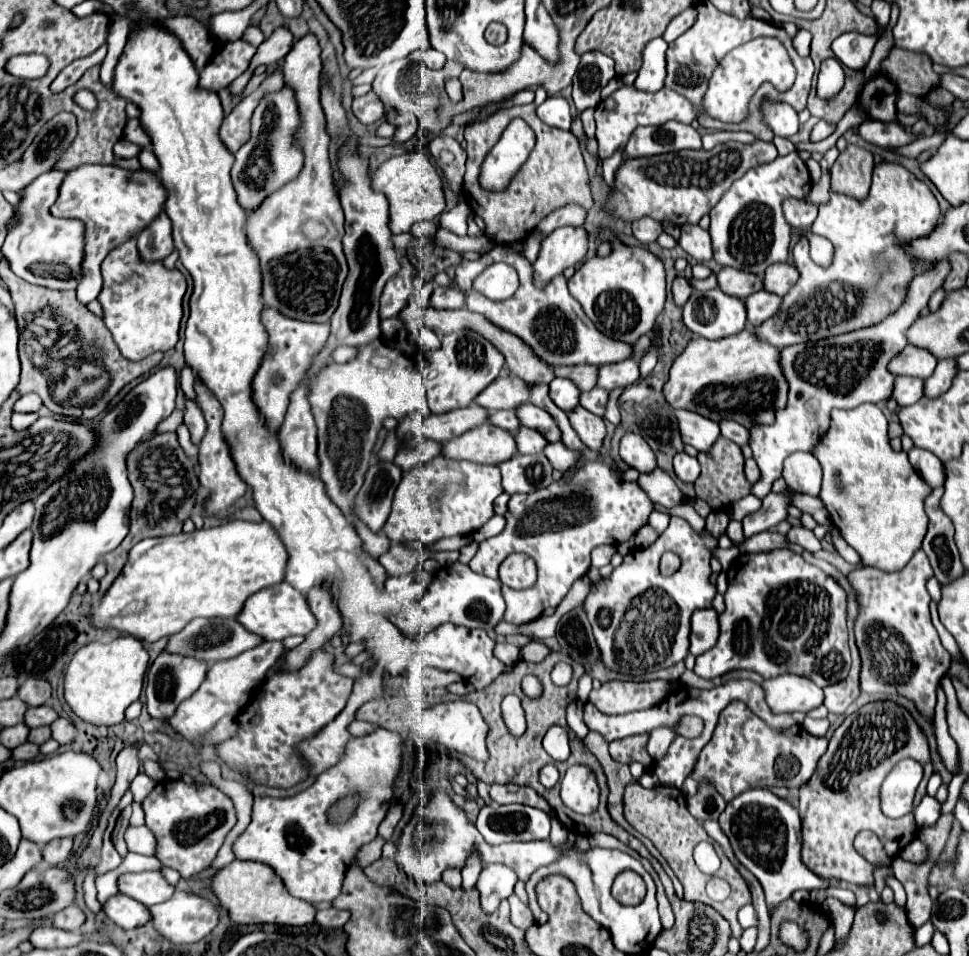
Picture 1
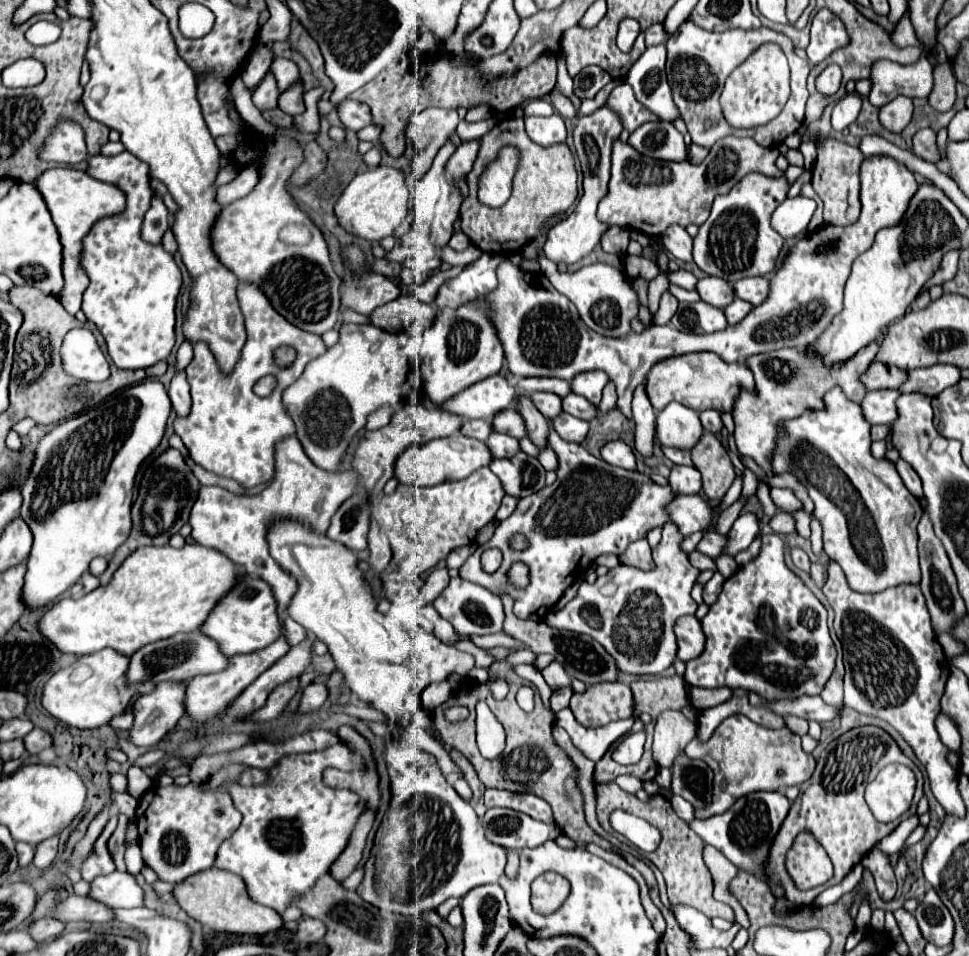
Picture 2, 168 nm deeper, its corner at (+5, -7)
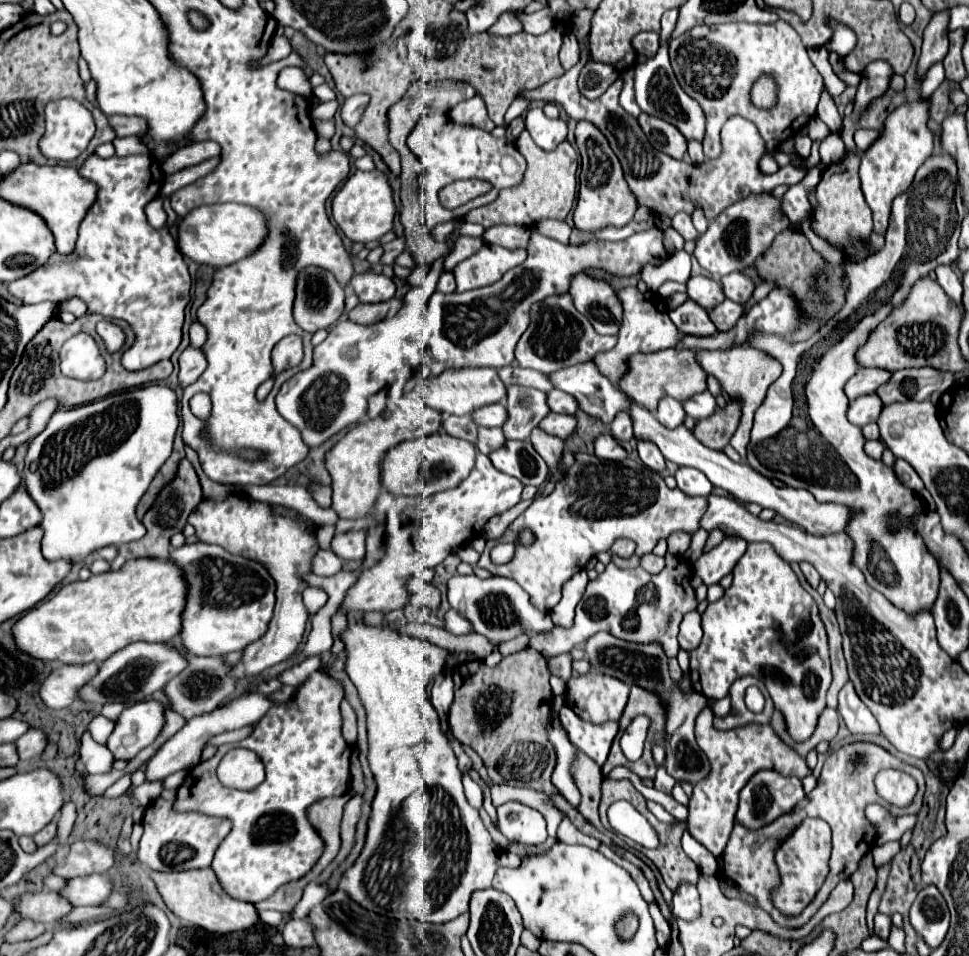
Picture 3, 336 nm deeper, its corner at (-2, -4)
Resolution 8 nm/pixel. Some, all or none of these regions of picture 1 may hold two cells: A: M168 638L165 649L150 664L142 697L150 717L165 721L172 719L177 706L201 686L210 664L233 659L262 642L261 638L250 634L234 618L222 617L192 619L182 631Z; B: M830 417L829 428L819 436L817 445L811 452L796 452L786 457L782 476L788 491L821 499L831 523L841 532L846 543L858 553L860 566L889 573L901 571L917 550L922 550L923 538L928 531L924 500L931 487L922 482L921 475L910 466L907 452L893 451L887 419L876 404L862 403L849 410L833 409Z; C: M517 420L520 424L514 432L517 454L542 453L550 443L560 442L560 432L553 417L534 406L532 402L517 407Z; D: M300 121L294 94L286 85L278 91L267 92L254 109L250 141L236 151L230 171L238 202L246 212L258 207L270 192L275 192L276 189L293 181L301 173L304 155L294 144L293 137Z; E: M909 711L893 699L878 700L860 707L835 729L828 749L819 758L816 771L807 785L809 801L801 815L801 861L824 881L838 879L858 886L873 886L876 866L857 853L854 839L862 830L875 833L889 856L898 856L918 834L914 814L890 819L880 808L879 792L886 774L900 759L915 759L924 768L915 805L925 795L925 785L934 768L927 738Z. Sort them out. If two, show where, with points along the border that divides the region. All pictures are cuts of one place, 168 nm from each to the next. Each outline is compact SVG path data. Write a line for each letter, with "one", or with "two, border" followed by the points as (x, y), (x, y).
A: two, border (163, 650), (185, 657), (194, 657), (209, 664)
B: two, border (811, 452), (812, 456), (820, 464), (821, 469), (821, 485), (818, 495)
C: two, border (520, 426), (528, 426), (535, 430), (548, 443)
D: one
E: one

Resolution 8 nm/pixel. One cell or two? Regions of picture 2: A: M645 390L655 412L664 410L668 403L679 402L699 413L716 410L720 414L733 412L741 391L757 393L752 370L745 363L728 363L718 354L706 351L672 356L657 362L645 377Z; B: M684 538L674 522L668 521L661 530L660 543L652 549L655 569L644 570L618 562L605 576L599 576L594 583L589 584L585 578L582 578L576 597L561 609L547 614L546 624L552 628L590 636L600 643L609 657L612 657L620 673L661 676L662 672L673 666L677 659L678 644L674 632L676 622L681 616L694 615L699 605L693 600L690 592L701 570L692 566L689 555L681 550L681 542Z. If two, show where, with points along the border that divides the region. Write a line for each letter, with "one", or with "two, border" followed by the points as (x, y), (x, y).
A: one
B: one

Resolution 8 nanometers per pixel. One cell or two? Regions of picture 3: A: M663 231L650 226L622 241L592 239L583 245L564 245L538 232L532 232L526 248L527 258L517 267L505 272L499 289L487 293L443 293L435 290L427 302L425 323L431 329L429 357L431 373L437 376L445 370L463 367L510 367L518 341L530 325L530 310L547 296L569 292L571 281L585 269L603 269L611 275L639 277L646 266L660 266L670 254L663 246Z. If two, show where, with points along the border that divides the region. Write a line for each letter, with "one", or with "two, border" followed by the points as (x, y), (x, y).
A: one

